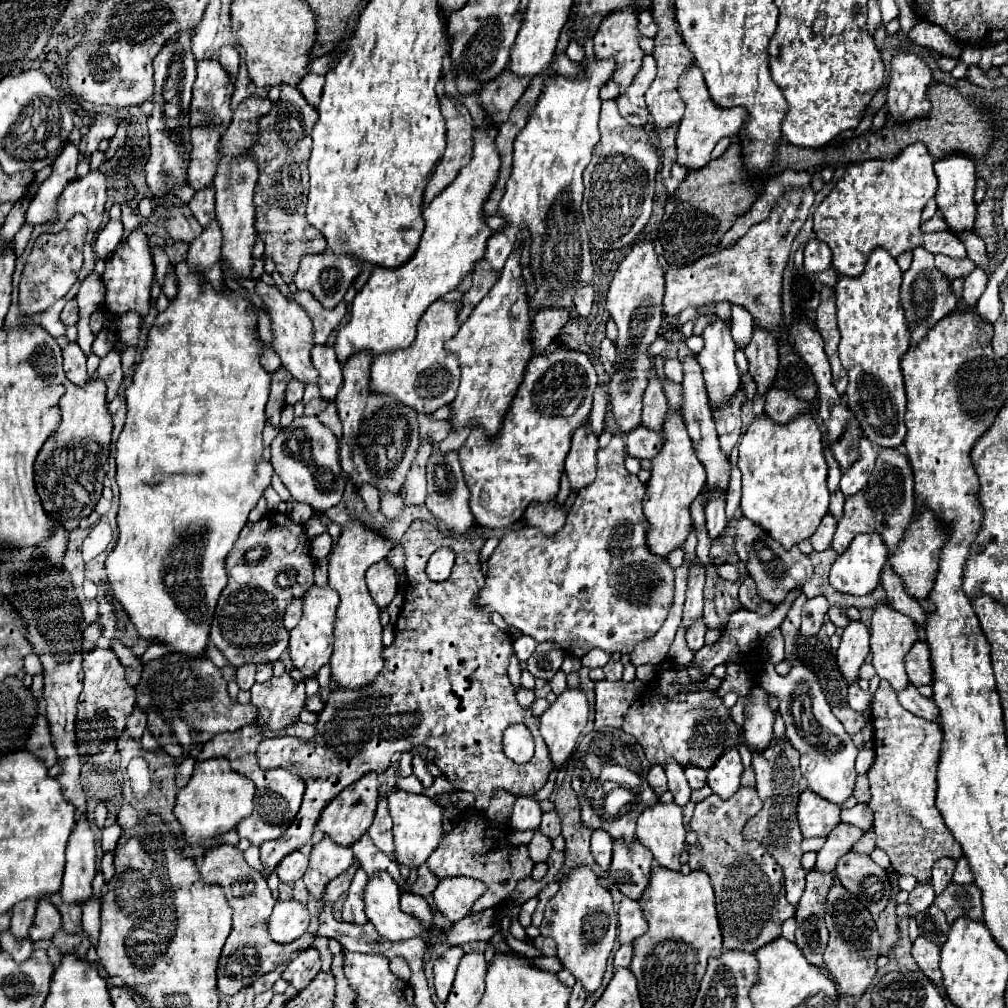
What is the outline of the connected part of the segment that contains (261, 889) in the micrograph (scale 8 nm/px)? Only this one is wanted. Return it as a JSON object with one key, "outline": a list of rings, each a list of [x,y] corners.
{"outline":[[[221,845],[213,851],[207,851],[203,863],[199,865],[199,873],[203,883],[219,885],[223,889],[225,899],[233,909],[233,929],[231,935],[227,937],[217,969],[217,989],[221,995],[235,995],[239,989],[251,985],[261,975],[283,965],[295,949],[307,949],[311,945],[309,933],[301,935],[291,945],[279,945],[269,937],[267,923],[275,901],[267,887],[267,879],[245,863],[243,853],[237,847]]]}

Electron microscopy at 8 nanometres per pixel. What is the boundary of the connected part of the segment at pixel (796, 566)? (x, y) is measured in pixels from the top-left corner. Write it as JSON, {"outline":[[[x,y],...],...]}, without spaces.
{"outline":[[[743,515],[735,519],[735,551],[739,559],[747,565],[747,571],[753,575],[759,595],[771,603],[783,601],[791,589],[801,587],[813,573],[811,559],[803,555],[799,547],[791,547],[791,551],[779,547],[779,543],[775,543],[775,539],[767,535],[767,531],[755,527],[755,523],[751,523]]]}

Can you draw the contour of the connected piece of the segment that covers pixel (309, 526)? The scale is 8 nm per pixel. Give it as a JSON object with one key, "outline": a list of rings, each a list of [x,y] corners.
{"outline":[[[311,517],[311,519],[305,523],[305,535],[307,535],[309,539],[313,539],[313,537],[317,537],[317,535],[325,533],[325,531],[327,531],[327,527],[325,527],[325,525],[321,525],[315,517]]]}

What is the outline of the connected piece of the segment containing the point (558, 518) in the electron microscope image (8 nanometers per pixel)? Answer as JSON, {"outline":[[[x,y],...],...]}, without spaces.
{"outline":[[[553,501],[551,503],[531,503],[525,511],[525,523],[529,527],[541,529],[543,535],[549,537],[563,527],[565,511],[563,507],[557,507]]]}

